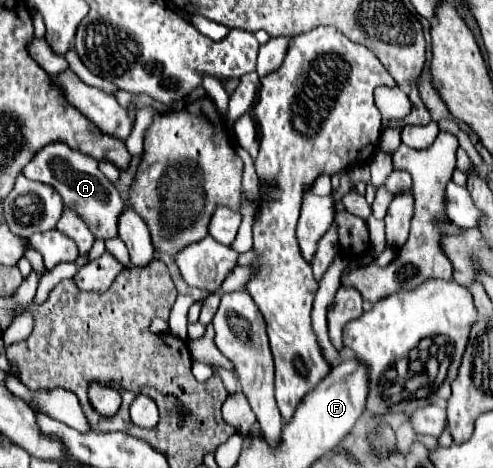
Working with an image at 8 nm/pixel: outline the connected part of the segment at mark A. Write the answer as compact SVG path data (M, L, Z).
M56 141L56 143L48 143L40 151L36 151L34 157L30 159L30 163L24 167L22 175L26 175L28 179L34 179L34 181L54 185L64 199L64 207L70 205L70 209L78 209L78 213L82 213L82 219L90 225L90 229L94 229L96 239L98 237L102 237L102 239L116 237L118 213L122 213L124 201L122 201L120 193L116 191L116 187L98 169L98 161L94 161L94 157L78 153L70 147L66 147L62 141Z

